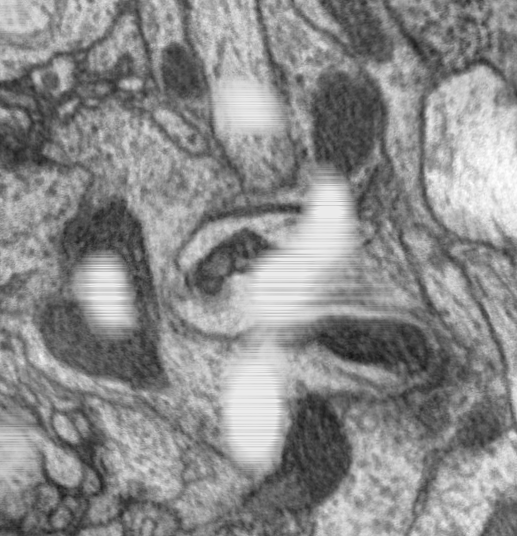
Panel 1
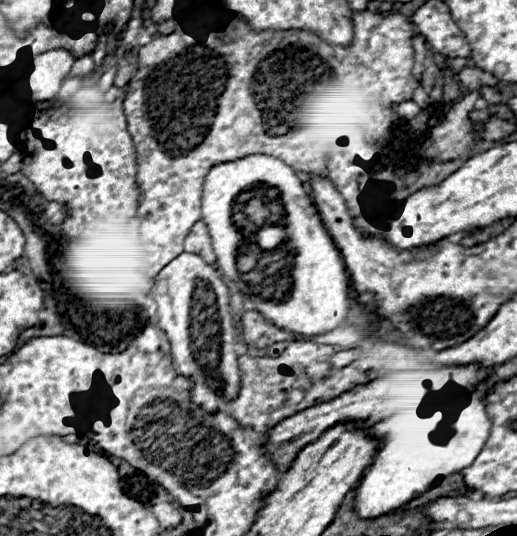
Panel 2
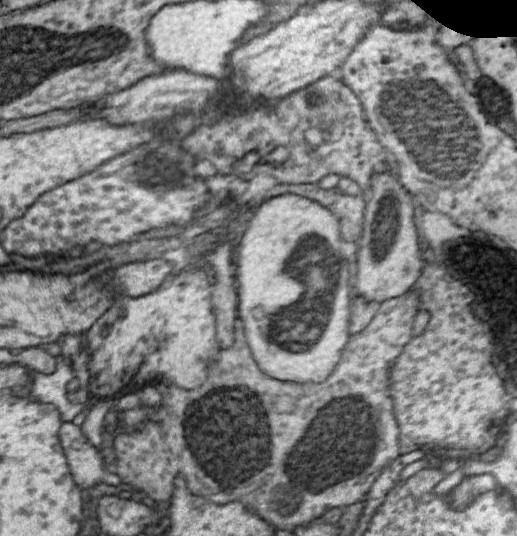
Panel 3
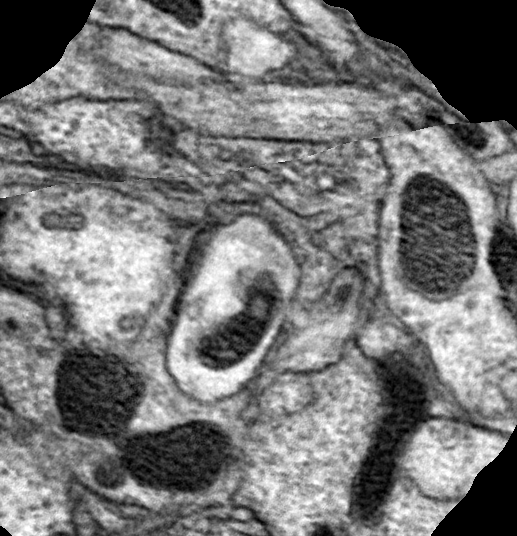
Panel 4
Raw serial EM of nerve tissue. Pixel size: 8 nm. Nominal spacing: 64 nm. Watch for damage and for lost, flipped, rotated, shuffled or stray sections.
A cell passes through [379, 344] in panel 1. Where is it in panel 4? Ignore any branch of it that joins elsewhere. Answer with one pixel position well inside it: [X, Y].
[332, 317]

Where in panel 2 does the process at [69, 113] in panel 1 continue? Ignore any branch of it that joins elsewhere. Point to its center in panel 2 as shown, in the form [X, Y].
[419, 48]

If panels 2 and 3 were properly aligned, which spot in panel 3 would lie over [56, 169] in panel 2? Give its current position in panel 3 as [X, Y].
[480, 398]

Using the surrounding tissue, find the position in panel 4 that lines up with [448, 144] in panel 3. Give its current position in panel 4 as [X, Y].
[442, 255]

